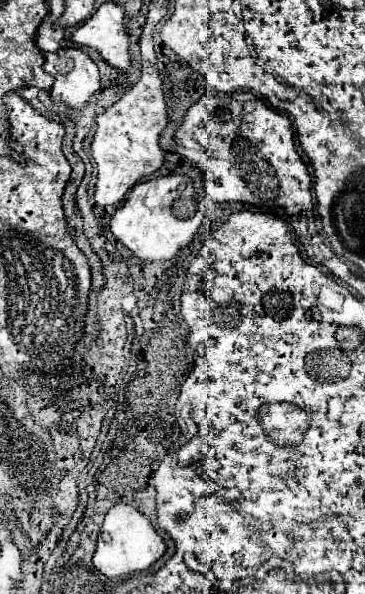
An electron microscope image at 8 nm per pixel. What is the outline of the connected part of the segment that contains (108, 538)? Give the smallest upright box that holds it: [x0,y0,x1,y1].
[94,504,166,578]

